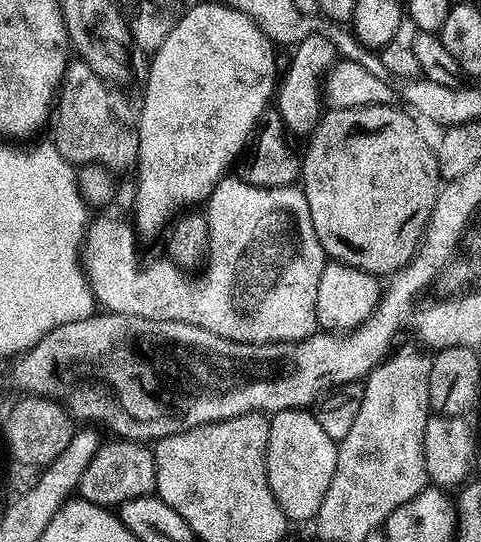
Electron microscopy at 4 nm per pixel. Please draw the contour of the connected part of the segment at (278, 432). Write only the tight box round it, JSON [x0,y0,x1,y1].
[267,408,339,521]

